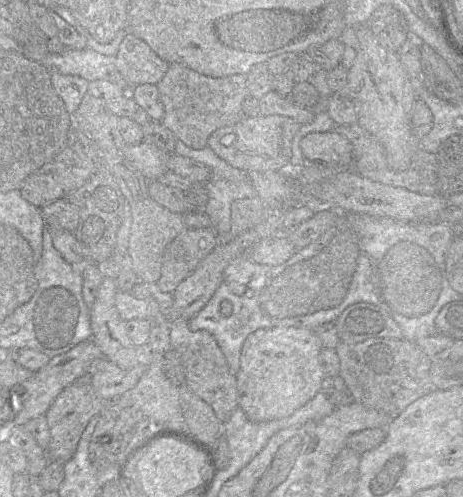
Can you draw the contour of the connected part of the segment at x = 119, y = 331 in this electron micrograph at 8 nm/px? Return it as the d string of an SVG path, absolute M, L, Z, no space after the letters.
M104 277L90 308L92 341L100 355L118 367L130 370L139 365L137 347L127 335L125 323L115 307L117 289L113 278Z

